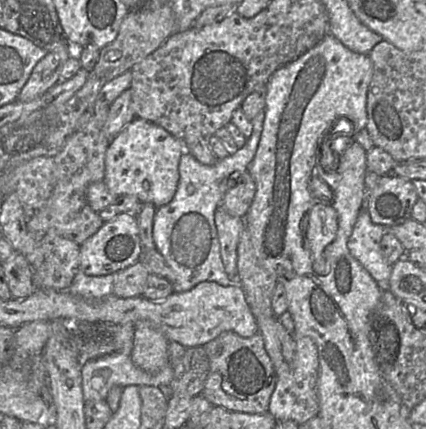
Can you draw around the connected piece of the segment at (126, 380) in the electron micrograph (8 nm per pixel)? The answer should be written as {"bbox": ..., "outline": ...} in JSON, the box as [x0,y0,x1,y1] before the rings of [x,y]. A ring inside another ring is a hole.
{"bbox":[82,352,173,401],"outline":[[[113,352],[101,356],[96,359],[89,360],[82,364],[82,391],[85,401],[97,401],[107,397],[110,386],[115,383],[119,386],[156,386],[159,388],[168,387],[173,378],[173,369],[170,364],[167,364],[157,373],[148,373],[137,367],[131,359],[131,356],[120,352]]]}

